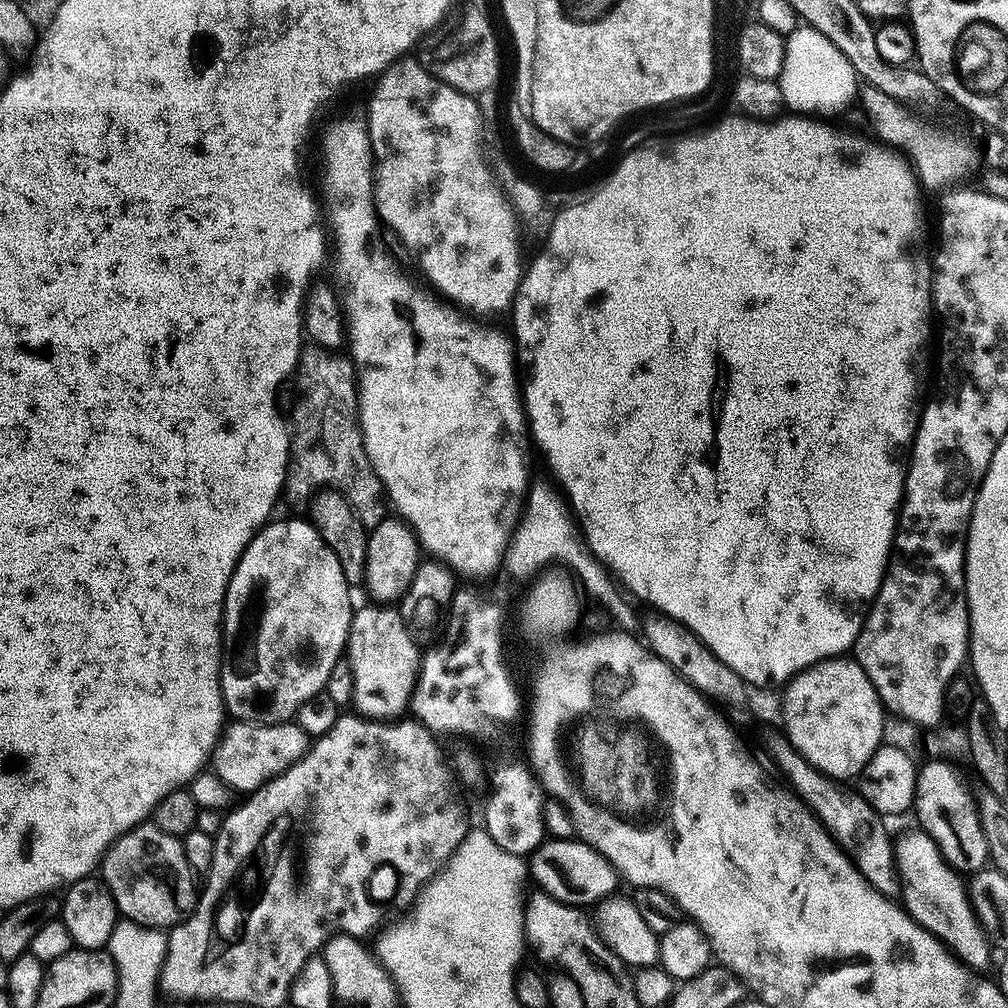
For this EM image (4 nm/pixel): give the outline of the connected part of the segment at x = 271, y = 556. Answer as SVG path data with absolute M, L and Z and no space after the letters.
M307 519L275 520L265 524L246 546L224 599L227 627L232 627L248 647L233 652L231 649L231 659L233 656L244 665L237 676L229 680L227 677L224 701L229 709L237 708L244 715L241 717L254 724L291 721L304 702L327 689L330 674L345 655L354 615L353 589L342 572L336 551L321 538L320 531Z

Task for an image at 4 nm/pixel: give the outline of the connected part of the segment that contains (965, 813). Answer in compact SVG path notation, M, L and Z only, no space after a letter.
M932 758L927 762L921 763L916 773L914 812L920 815L925 831L935 837L948 863L961 874L975 874L990 860L988 833L982 820L980 824L976 800L949 761Z

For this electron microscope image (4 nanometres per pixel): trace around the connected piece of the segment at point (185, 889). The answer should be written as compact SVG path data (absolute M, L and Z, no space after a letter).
M142 823L120 836L104 853L102 872L103 868L104 884L125 921L141 928L171 930L192 915L198 897L197 873L190 866L183 839L166 834L155 823Z

